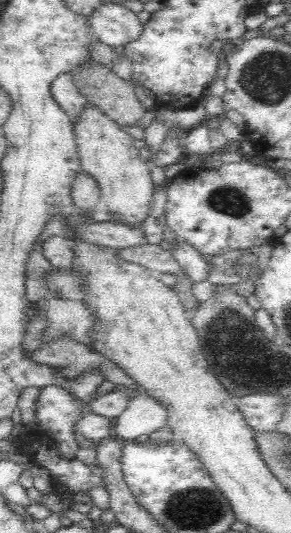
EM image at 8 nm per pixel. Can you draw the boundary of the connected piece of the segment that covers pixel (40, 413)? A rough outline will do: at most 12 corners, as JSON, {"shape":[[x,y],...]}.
{"shape":[[61,386],[41,388],[36,417],[41,432],[69,443],[71,427],[90,404]]}

